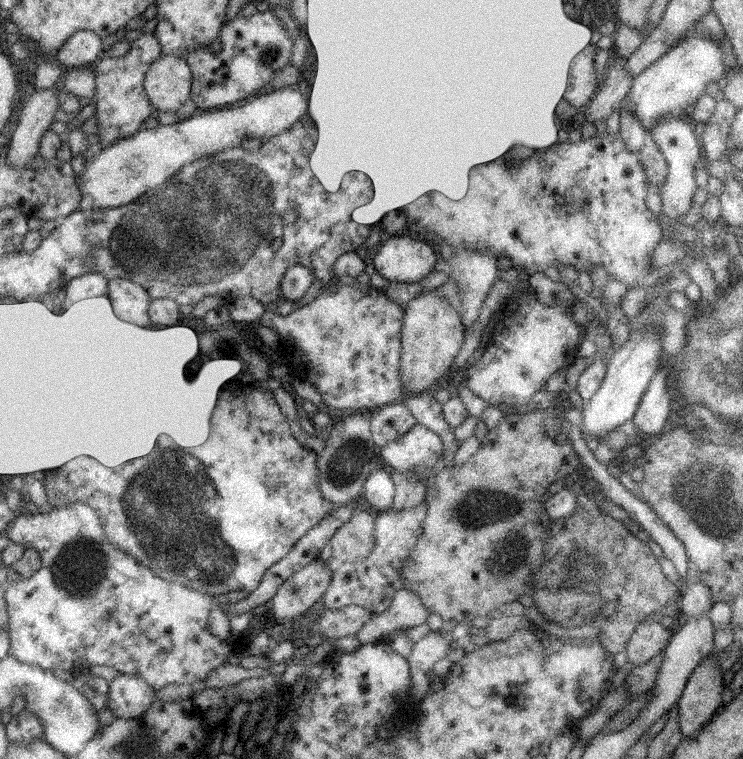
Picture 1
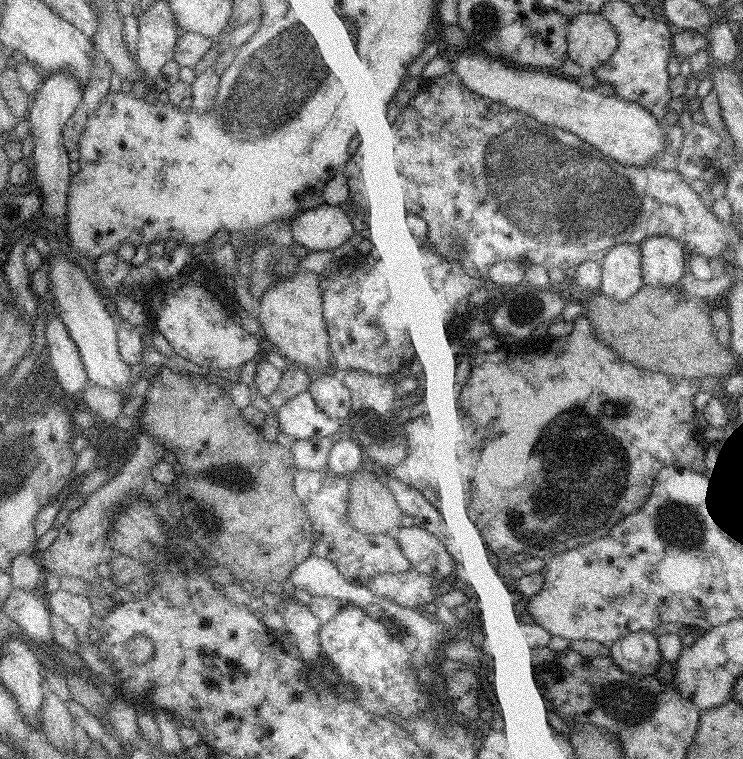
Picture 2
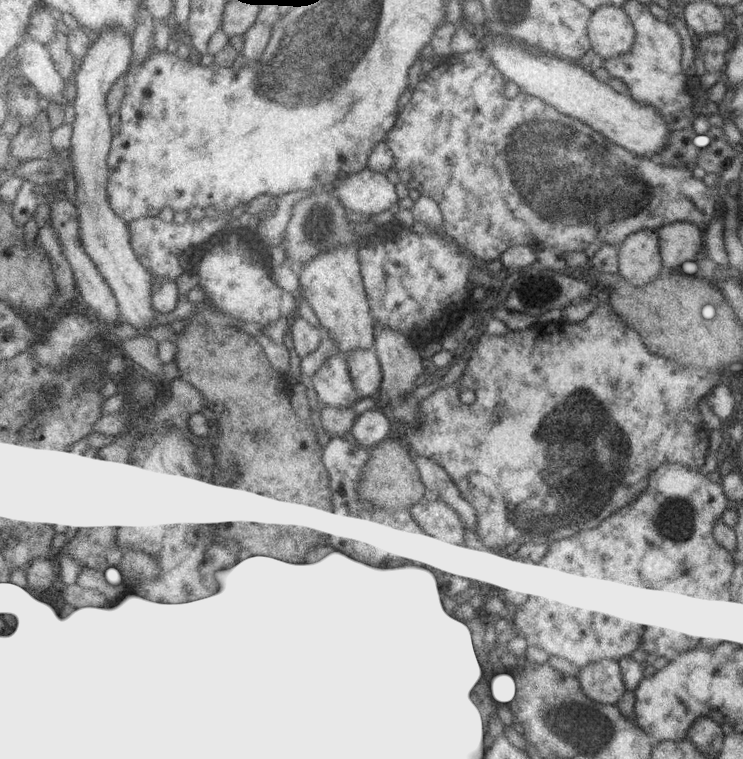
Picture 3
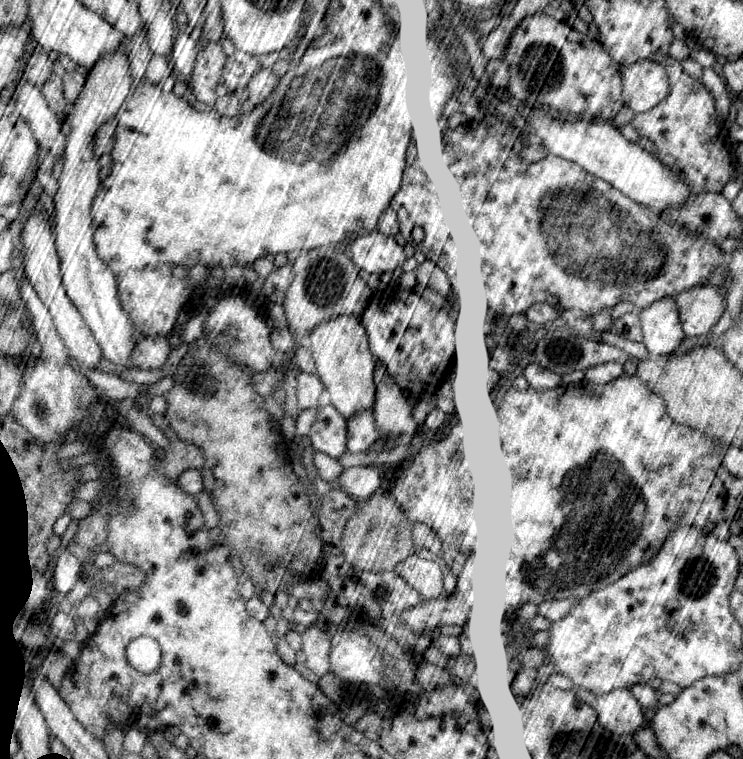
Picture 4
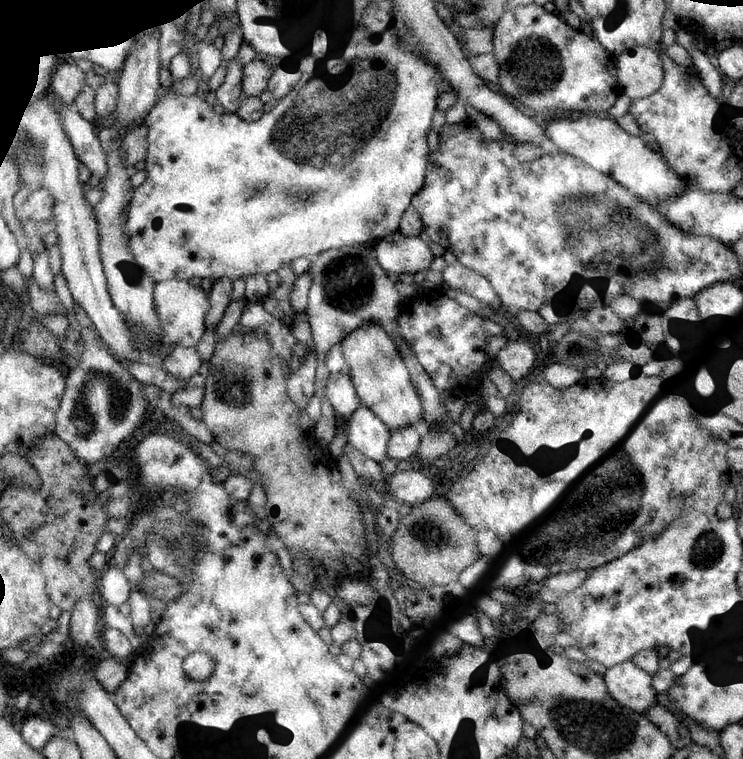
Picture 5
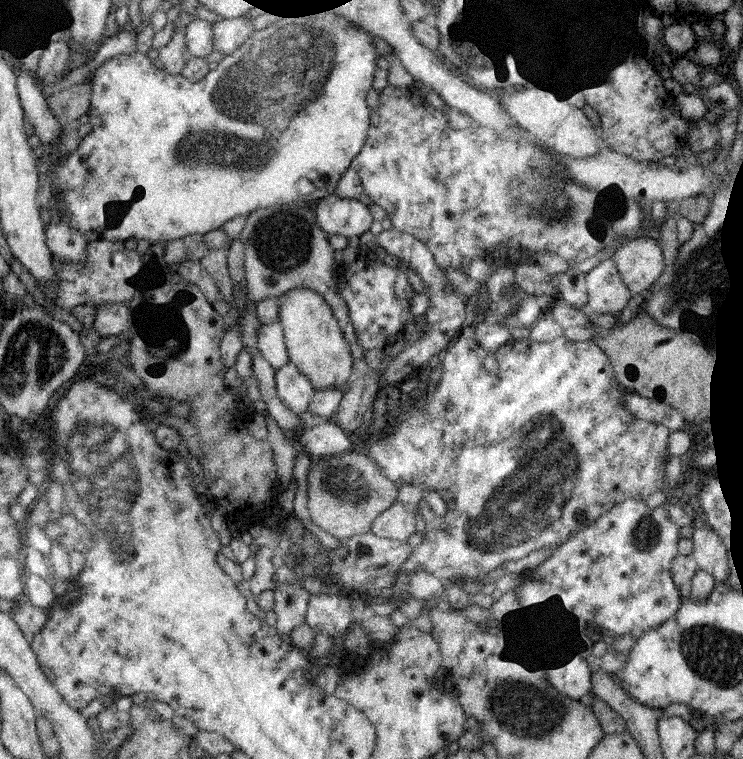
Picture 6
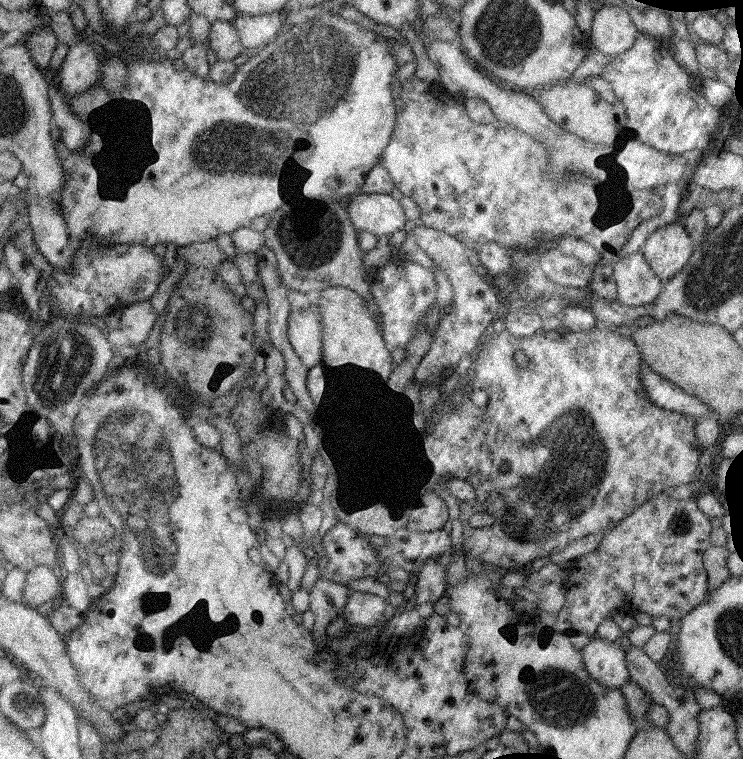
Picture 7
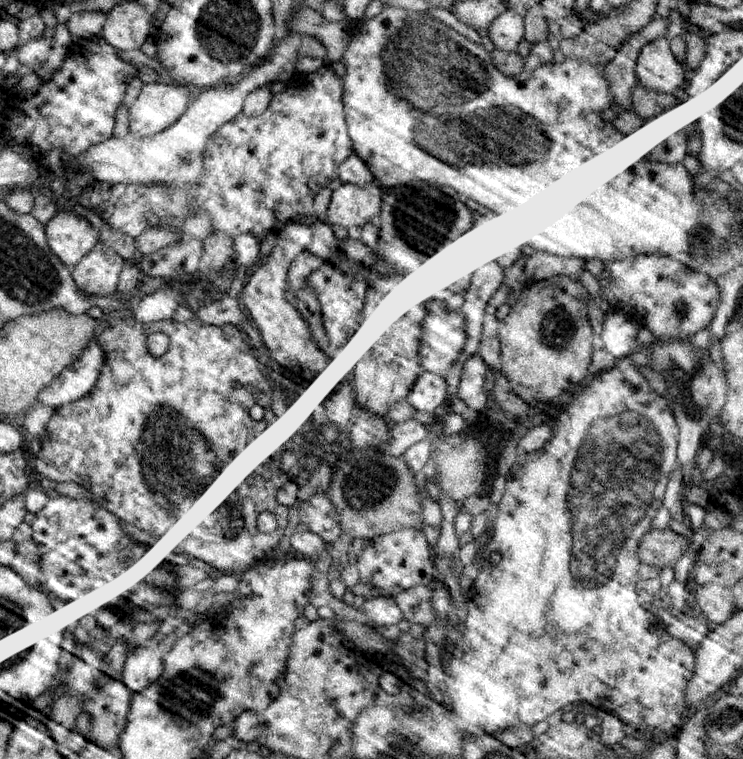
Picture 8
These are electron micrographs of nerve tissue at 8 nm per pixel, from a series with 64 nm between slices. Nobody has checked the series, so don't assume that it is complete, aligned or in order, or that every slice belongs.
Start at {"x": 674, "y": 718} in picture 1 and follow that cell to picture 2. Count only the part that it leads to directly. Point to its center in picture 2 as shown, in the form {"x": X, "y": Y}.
{"x": 58, "y": 723}

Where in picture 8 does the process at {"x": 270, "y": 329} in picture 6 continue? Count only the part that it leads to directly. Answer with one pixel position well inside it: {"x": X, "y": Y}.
{"x": 442, "y": 340}

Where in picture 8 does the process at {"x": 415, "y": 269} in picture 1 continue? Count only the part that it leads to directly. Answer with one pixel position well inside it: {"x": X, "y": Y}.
{"x": 352, "y": 206}

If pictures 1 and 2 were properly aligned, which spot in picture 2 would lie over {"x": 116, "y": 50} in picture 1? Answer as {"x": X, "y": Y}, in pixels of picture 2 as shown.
{"x": 647, "y": 12}

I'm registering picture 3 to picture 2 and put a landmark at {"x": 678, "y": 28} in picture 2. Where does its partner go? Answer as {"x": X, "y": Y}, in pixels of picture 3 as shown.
{"x": 693, "y": 32}

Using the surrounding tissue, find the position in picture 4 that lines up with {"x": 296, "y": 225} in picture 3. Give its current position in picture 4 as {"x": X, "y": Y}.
{"x": 302, "y": 282}

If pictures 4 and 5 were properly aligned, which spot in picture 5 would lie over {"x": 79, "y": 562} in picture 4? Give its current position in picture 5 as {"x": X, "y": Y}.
{"x": 127, "y": 576}

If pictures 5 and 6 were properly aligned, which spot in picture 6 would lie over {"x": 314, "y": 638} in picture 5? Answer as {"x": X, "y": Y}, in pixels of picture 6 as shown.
{"x": 232, "y": 591}

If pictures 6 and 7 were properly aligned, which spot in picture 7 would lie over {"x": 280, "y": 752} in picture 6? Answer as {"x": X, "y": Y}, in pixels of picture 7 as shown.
{"x": 320, "y": 749}

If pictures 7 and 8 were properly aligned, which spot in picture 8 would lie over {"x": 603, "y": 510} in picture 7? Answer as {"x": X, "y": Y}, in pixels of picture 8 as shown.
{"x": 135, "y": 505}

